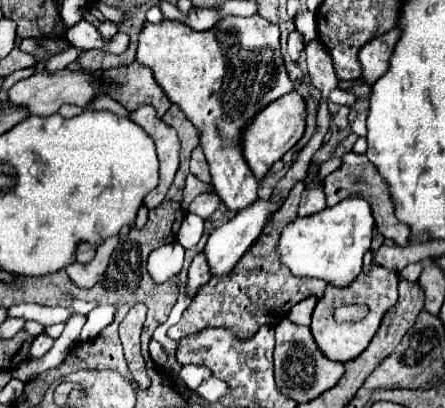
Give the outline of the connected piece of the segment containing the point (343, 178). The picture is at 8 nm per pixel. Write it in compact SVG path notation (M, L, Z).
M347 152L343 158L341 158L341 166L331 172L325 180L325 192L327 192L327 206L333 206L337 204L339 200L343 198L349 198L349 196L359 196L359 198L365 198L369 204L371 204L371 210L373 210L373 218L375 218L375 224L377 224L377 230L385 236L385 238L393 238L399 246L407 246L407 240L409 240L409 228L405 224L401 224L395 214L393 214L393 202L391 202L391 196L387 192L387 184L383 182L383 178L379 176L377 168L367 160L365 154L355 154L355 152Z

